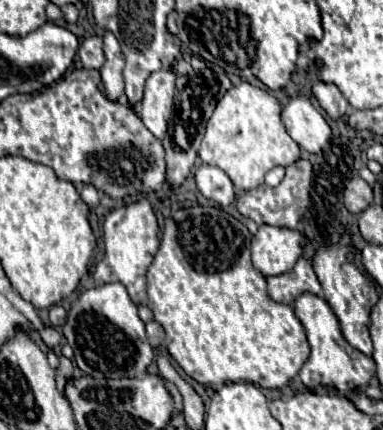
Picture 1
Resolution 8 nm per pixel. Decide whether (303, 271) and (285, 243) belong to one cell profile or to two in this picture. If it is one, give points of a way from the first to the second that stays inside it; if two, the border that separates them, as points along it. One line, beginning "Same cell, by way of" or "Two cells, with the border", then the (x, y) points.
Two cells, with the border (266, 278), (273, 275), (281, 275), (281, 273), (291, 271), (291, 269), (295, 266), (296, 260), (299, 260), (299, 257), (302, 256)

